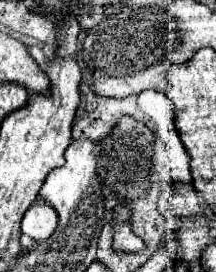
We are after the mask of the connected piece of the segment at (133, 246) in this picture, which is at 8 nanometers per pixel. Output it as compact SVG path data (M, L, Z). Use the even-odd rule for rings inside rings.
M120 204L114 208L116 210L116 232L114 232L114 250L118 252L138 252L144 250L144 242L130 230L130 214L128 210Z

